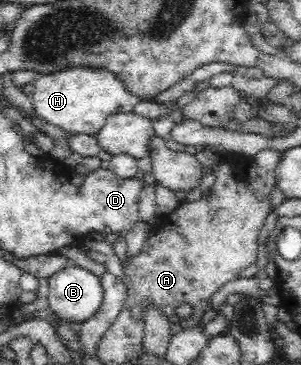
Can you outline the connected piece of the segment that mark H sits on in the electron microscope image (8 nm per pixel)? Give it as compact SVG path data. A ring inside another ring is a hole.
M66 67L60 71L40 75L34 84L30 94L34 113L70 135L96 136L110 116L132 112L142 100L128 93L124 83L103 67Z

